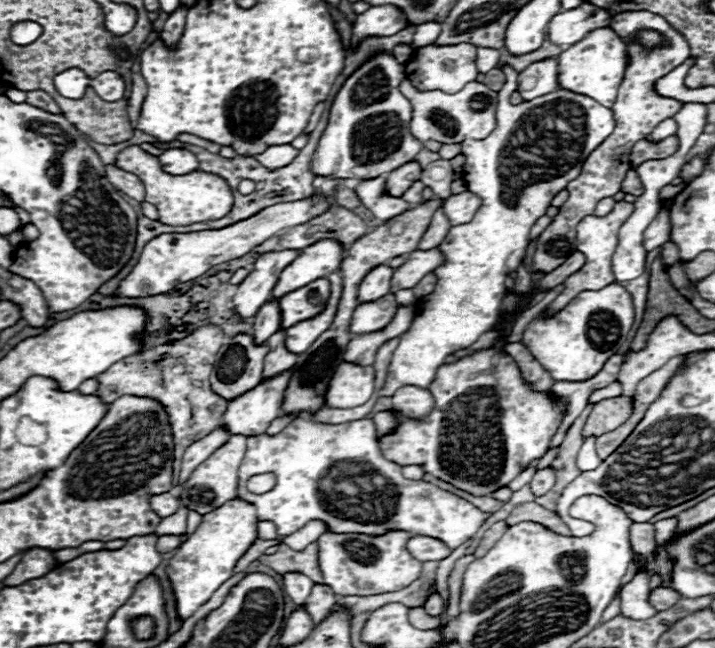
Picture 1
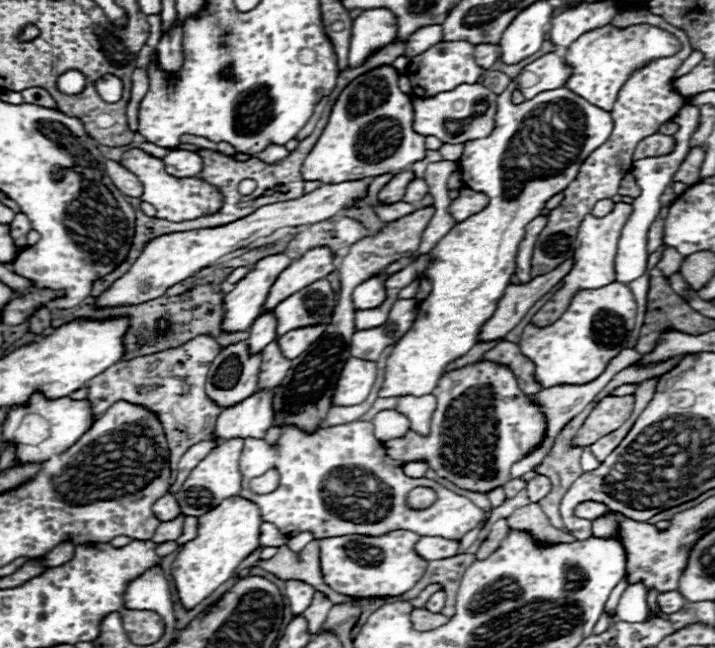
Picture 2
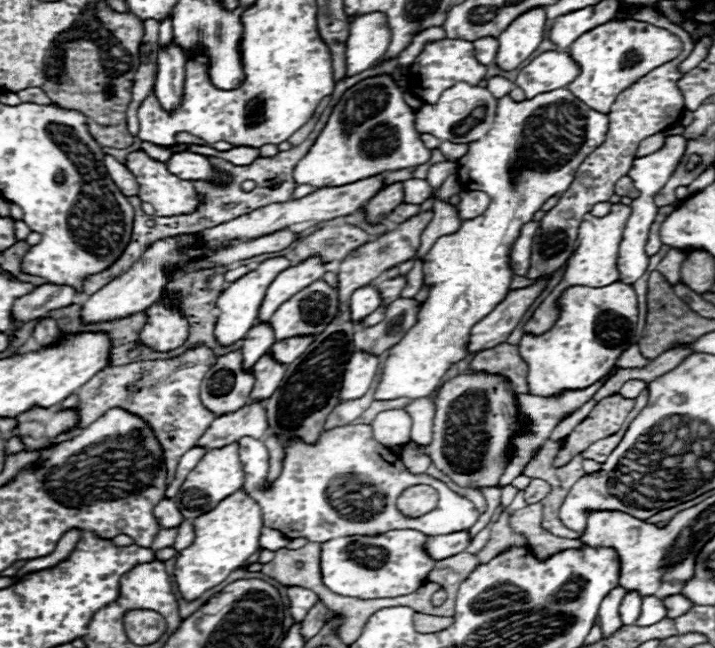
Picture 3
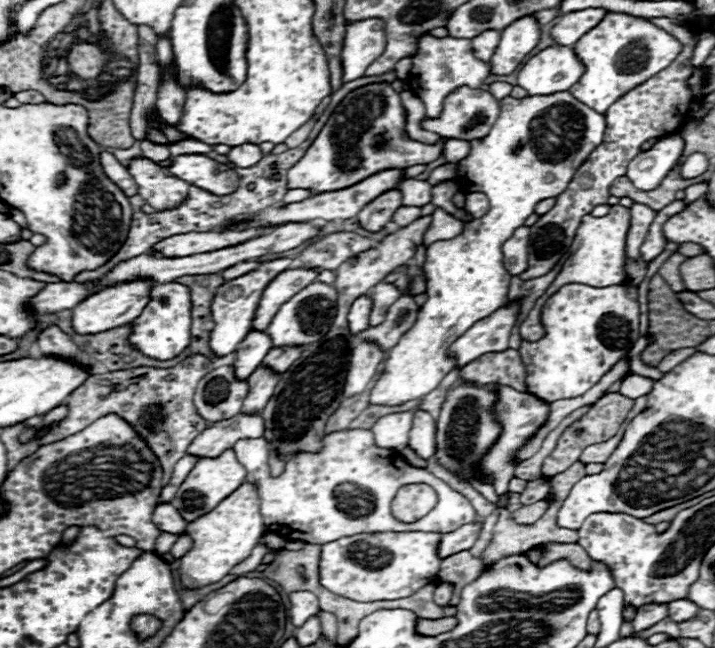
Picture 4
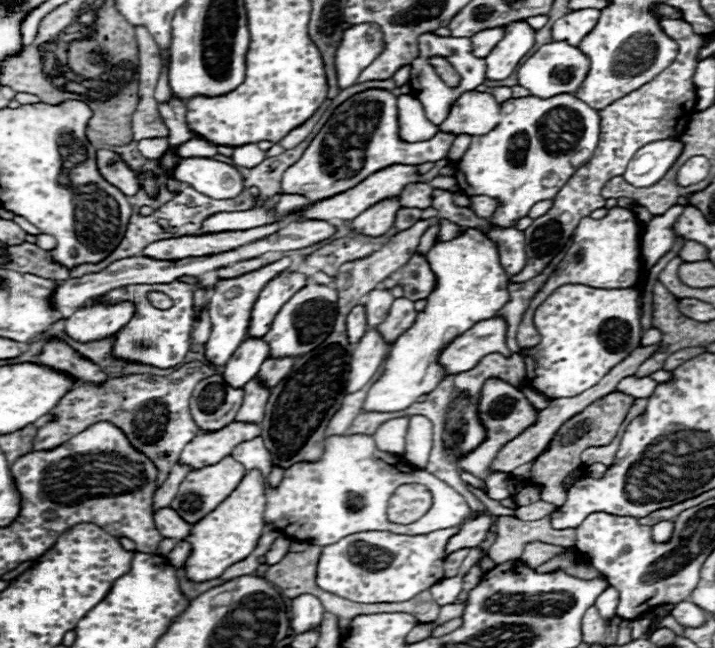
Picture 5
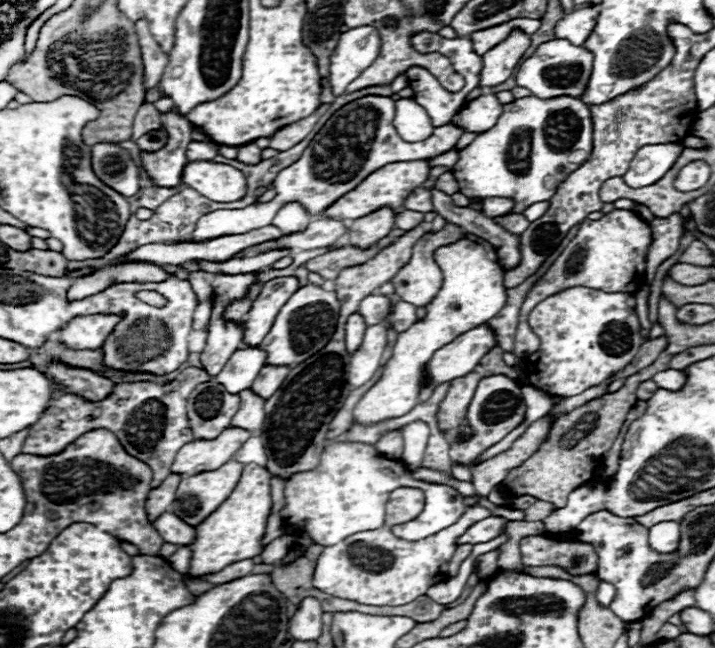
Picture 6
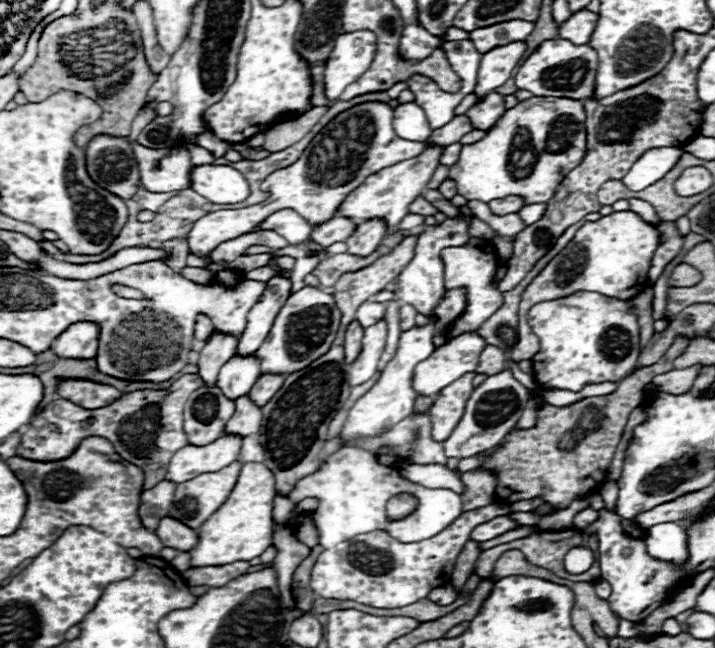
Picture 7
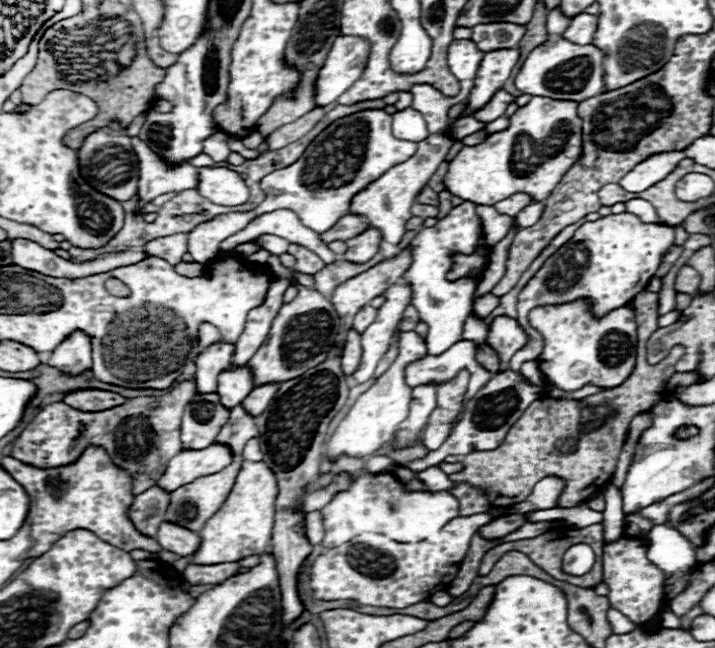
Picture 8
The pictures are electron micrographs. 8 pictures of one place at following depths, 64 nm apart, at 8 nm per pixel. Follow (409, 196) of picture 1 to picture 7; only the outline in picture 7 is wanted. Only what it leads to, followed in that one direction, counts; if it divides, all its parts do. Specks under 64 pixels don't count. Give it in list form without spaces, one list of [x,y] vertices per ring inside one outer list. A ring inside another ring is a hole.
[[[420,196],[418,200],[414,200],[414,204],[410,204],[410,212],[422,214],[422,216],[434,216],[438,210],[428,200],[424,200],[424,196]]]

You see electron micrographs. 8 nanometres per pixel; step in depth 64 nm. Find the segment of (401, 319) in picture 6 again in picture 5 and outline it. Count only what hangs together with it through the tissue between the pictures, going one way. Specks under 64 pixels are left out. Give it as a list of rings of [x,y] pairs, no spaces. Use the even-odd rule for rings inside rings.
[[[396,298],[386,320],[378,324],[378,332],[386,344],[392,344],[402,332],[406,332],[414,324],[414,320],[416,320],[414,302],[406,298]]]

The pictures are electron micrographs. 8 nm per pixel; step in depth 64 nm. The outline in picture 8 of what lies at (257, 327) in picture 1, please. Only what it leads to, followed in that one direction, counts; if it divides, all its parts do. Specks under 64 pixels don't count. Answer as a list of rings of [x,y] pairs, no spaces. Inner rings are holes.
[[[250,364],[242,368],[228,368],[218,376],[218,394],[222,398],[222,404],[228,408],[234,408],[236,404],[244,402],[244,398],[254,388],[254,372]]]

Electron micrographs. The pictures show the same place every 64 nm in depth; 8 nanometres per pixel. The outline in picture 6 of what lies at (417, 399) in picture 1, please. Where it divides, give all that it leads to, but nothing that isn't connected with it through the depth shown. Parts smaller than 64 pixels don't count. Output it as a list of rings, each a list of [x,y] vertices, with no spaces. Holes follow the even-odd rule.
[[[414,420],[404,428],[404,454],[402,454],[402,462],[414,470],[422,466],[422,458],[424,458],[424,450],[428,444],[428,436],[430,436],[430,428],[426,422],[422,420]]]

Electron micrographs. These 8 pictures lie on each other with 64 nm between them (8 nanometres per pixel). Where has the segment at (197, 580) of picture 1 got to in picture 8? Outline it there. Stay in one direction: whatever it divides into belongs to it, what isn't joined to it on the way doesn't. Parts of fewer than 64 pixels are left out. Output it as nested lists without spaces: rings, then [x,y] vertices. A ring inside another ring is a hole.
[[[242,462],[238,472],[238,480],[234,482],[234,492],[226,498],[226,504],[218,510],[218,516],[212,516],[206,522],[206,528],[200,532],[200,550],[190,558],[192,564],[222,564],[236,562],[246,556],[262,554],[270,548],[274,512],[276,512],[276,496],[278,486],[274,480],[274,472],[266,468],[264,462]]]

